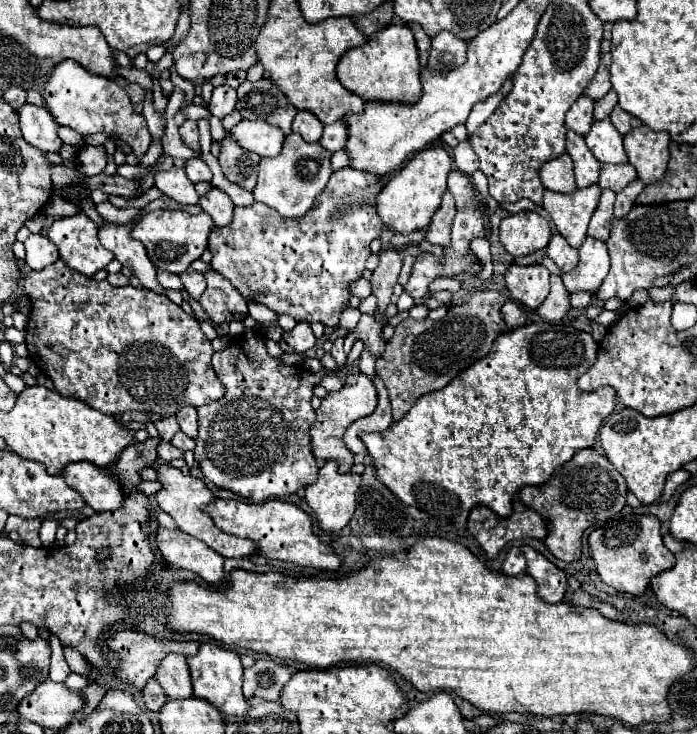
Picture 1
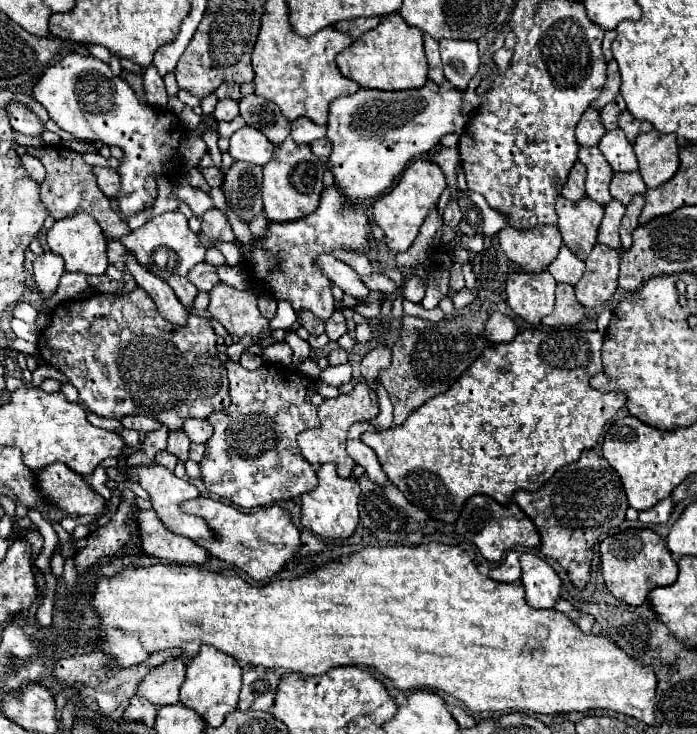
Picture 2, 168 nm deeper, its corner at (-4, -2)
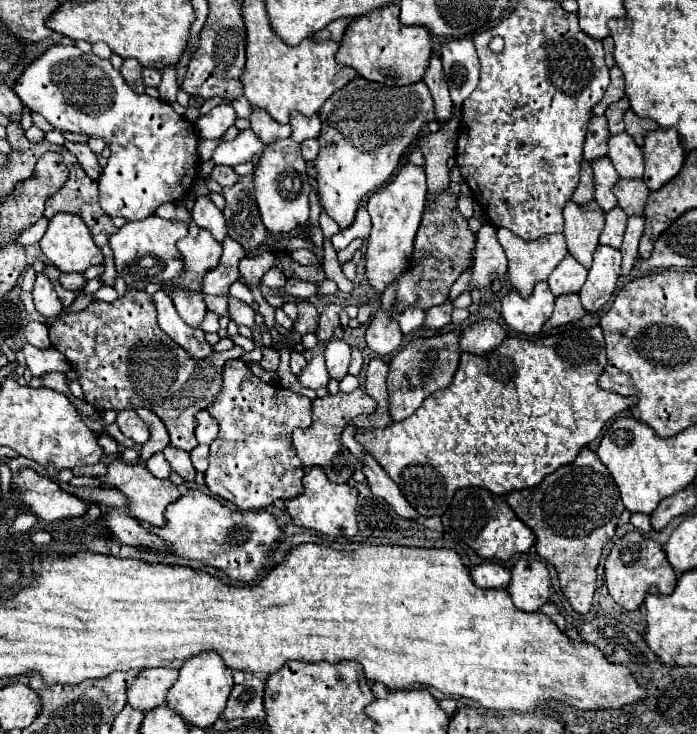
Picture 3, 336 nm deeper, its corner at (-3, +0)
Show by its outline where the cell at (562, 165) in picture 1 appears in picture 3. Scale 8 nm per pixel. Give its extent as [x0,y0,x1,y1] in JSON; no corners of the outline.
[572,162,594,204]

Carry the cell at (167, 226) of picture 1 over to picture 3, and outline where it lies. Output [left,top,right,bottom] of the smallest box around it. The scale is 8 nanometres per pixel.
[110,214,188,290]

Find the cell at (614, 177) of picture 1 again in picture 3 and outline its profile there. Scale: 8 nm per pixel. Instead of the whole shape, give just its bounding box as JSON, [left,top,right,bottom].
[614,178,648,216]

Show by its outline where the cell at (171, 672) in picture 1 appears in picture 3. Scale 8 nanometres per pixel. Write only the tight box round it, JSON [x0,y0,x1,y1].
[128,668,178,712]

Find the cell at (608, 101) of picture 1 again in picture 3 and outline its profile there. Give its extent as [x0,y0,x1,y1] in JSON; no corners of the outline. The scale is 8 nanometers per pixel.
[604,98,630,134]

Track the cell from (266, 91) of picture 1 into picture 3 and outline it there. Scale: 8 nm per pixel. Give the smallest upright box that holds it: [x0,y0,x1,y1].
[250,108,290,144]

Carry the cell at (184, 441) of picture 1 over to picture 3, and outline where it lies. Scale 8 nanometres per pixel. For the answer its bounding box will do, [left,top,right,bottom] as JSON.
[190,446,208,472]

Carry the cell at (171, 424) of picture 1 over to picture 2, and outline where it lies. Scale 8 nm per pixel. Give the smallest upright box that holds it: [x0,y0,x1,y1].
[167,432,189,462]

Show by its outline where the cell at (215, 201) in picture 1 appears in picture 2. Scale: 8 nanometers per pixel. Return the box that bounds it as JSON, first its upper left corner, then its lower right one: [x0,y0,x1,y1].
[199,208,235,248]

